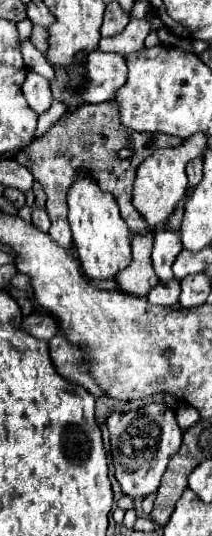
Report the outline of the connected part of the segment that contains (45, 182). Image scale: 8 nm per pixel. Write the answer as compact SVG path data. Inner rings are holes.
M115 101L99 103L99 105L83 105L75 113L61 117L61 121L45 133L41 139L35 139L19 157L17 161L23 163L35 177L35 181L41 183L41 187L47 193L47 213L51 217L51 229L49 235L53 241L57 241L63 247L71 247L71 235L67 225L67 191L75 179L75 173L79 167L87 167L91 175L97 179L99 187L103 191L109 191L121 209L121 217L129 225L133 233L143 233L147 229L147 223L141 219L139 211L131 203L131 191L133 191L133 179L137 167L155 151L163 147L175 147L183 143L183 139L173 135L139 135L137 131L127 131L119 123L119 107L115 107ZM123 147L133 149L131 159L119 159L119 151Z

